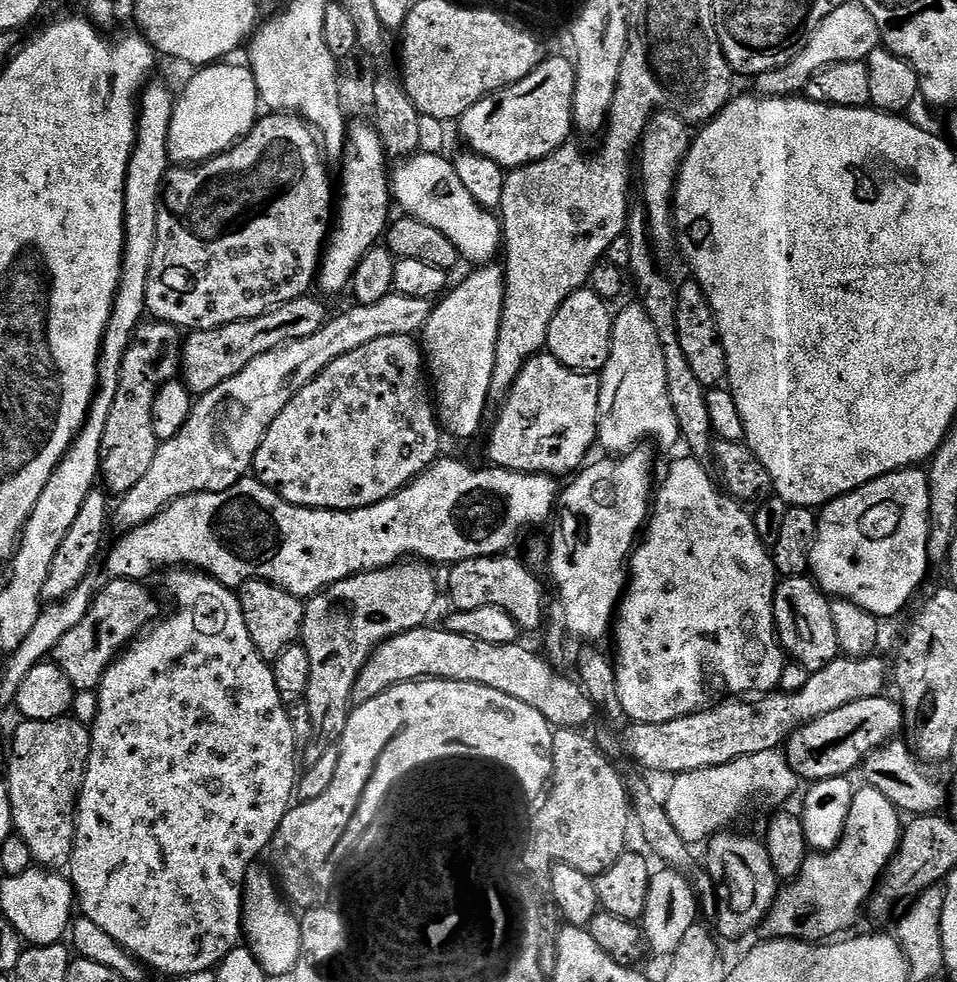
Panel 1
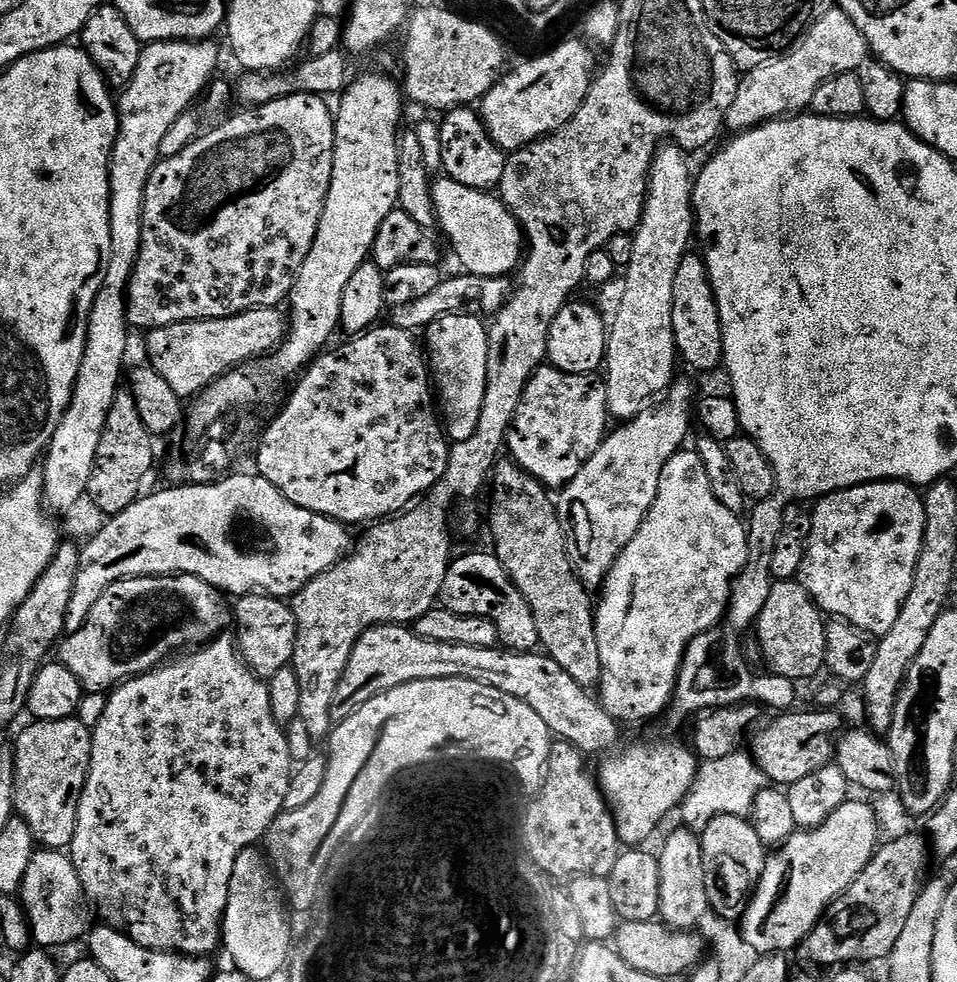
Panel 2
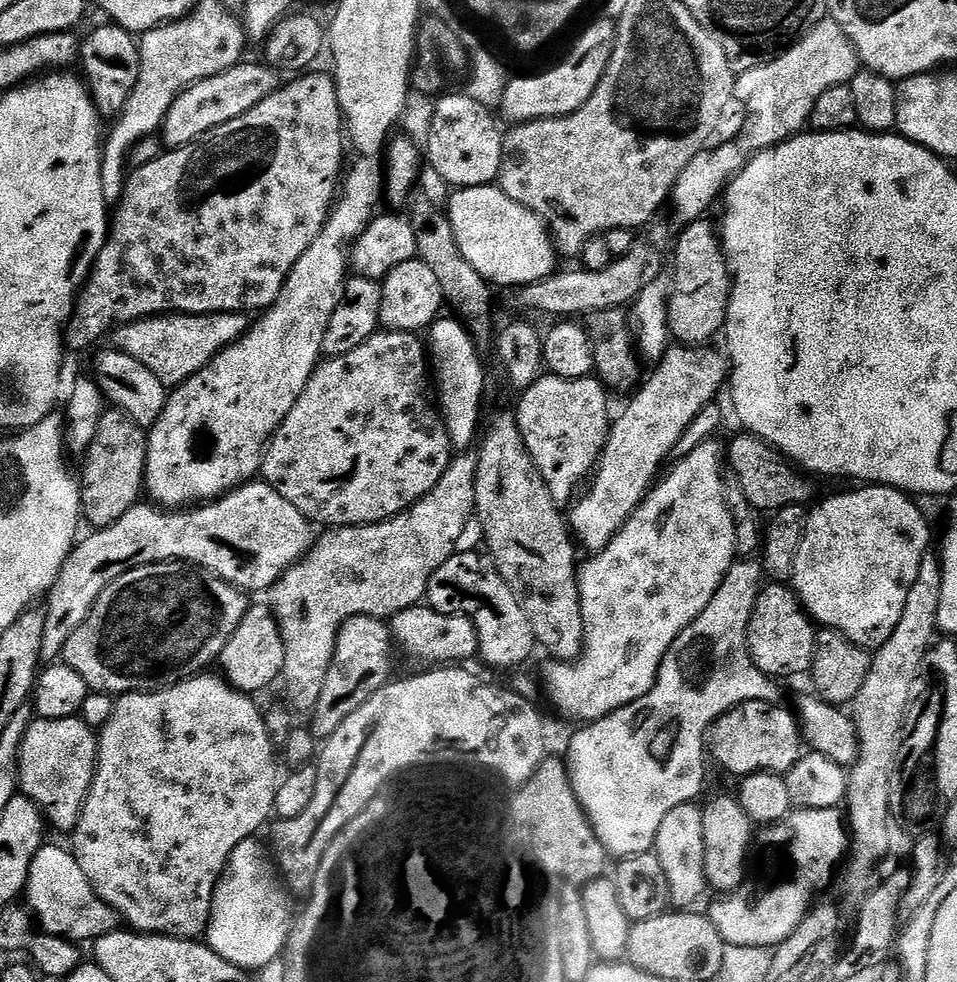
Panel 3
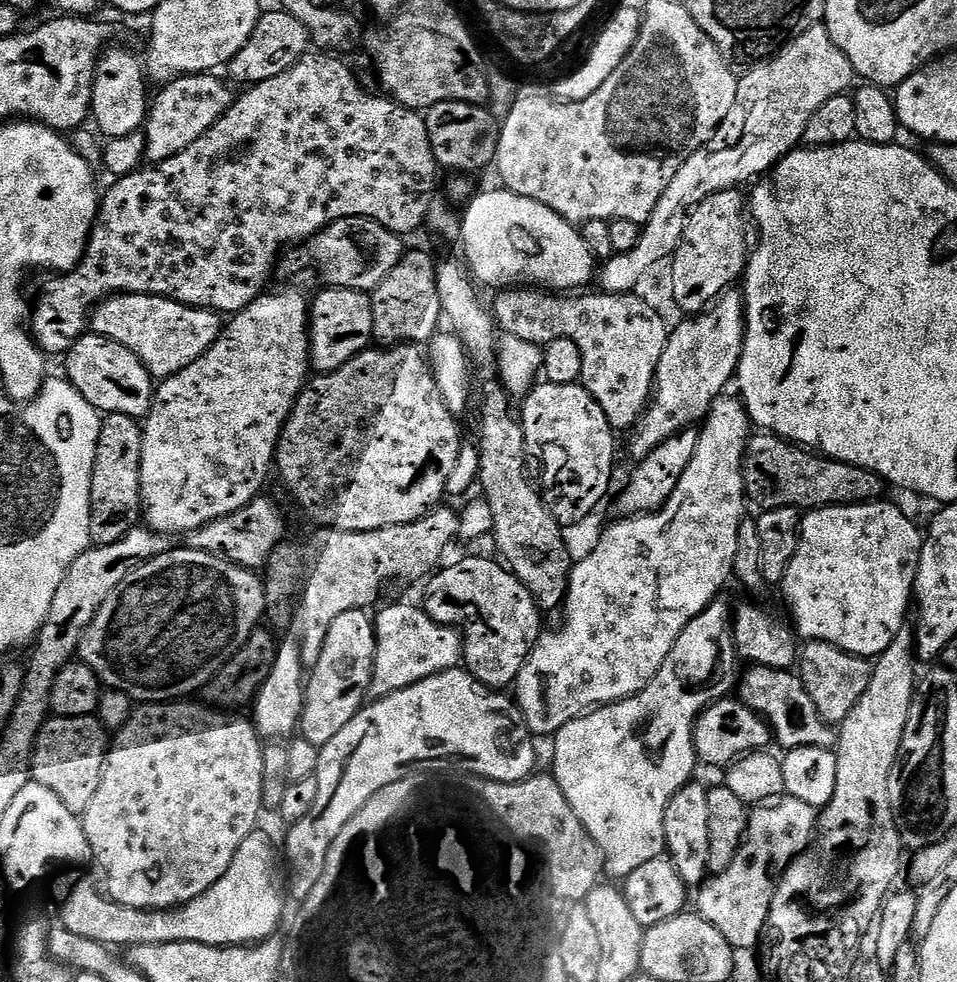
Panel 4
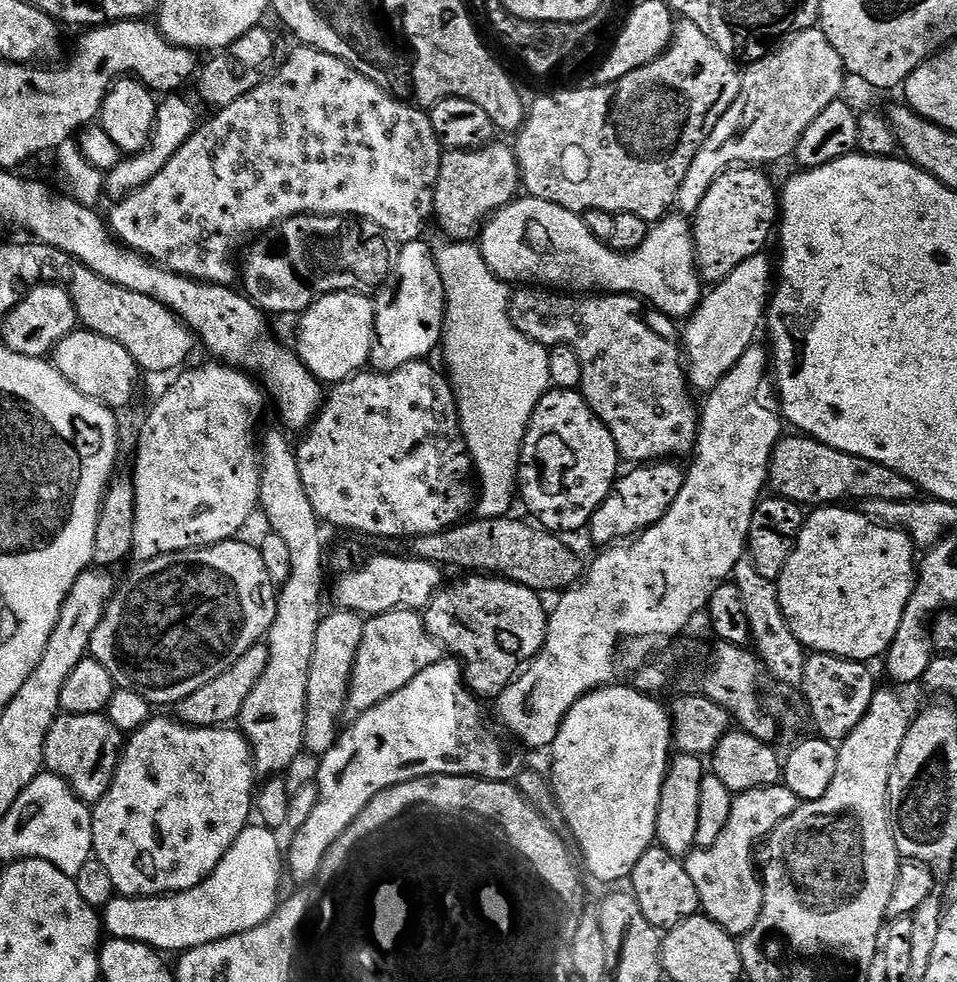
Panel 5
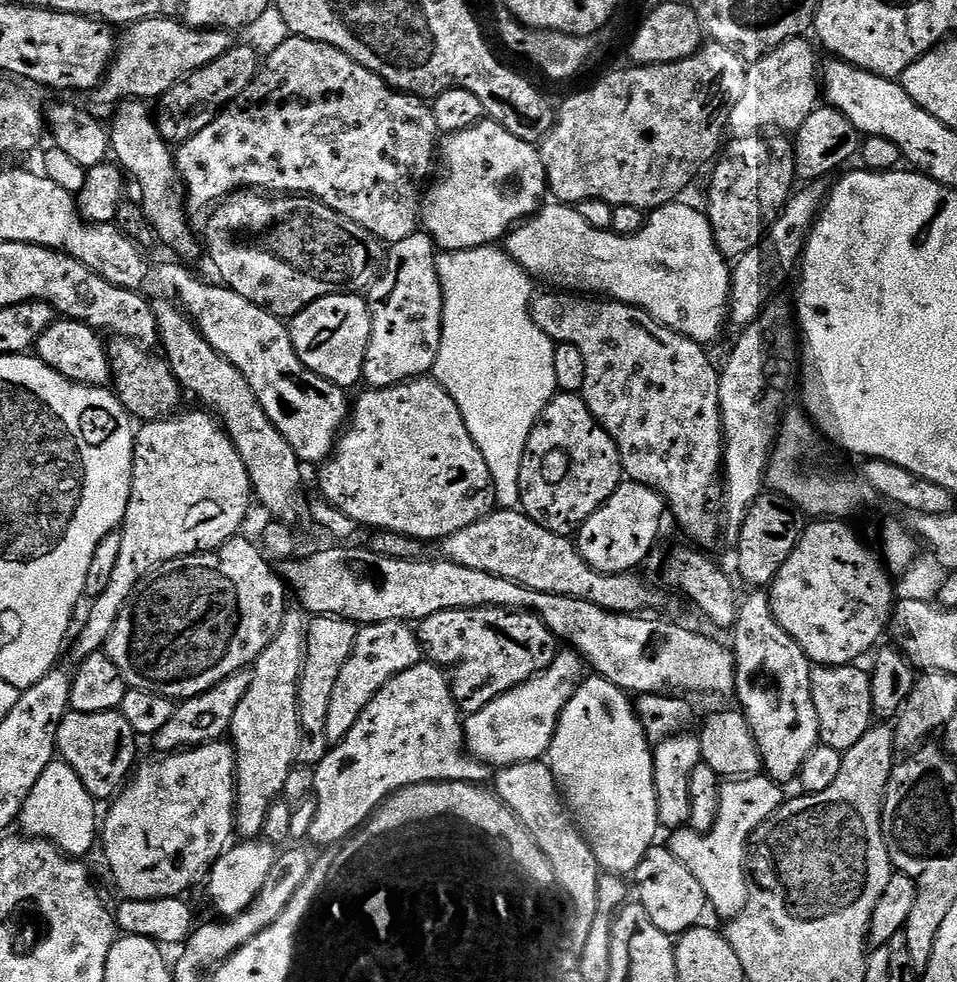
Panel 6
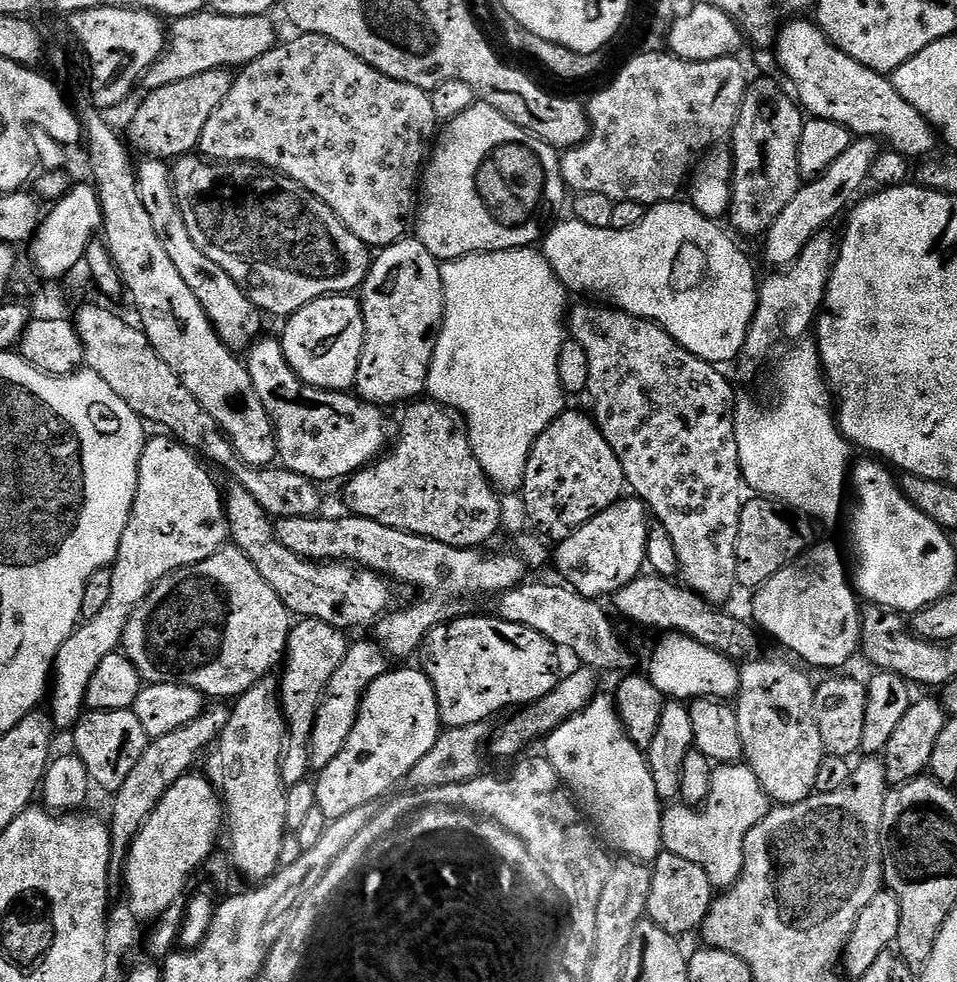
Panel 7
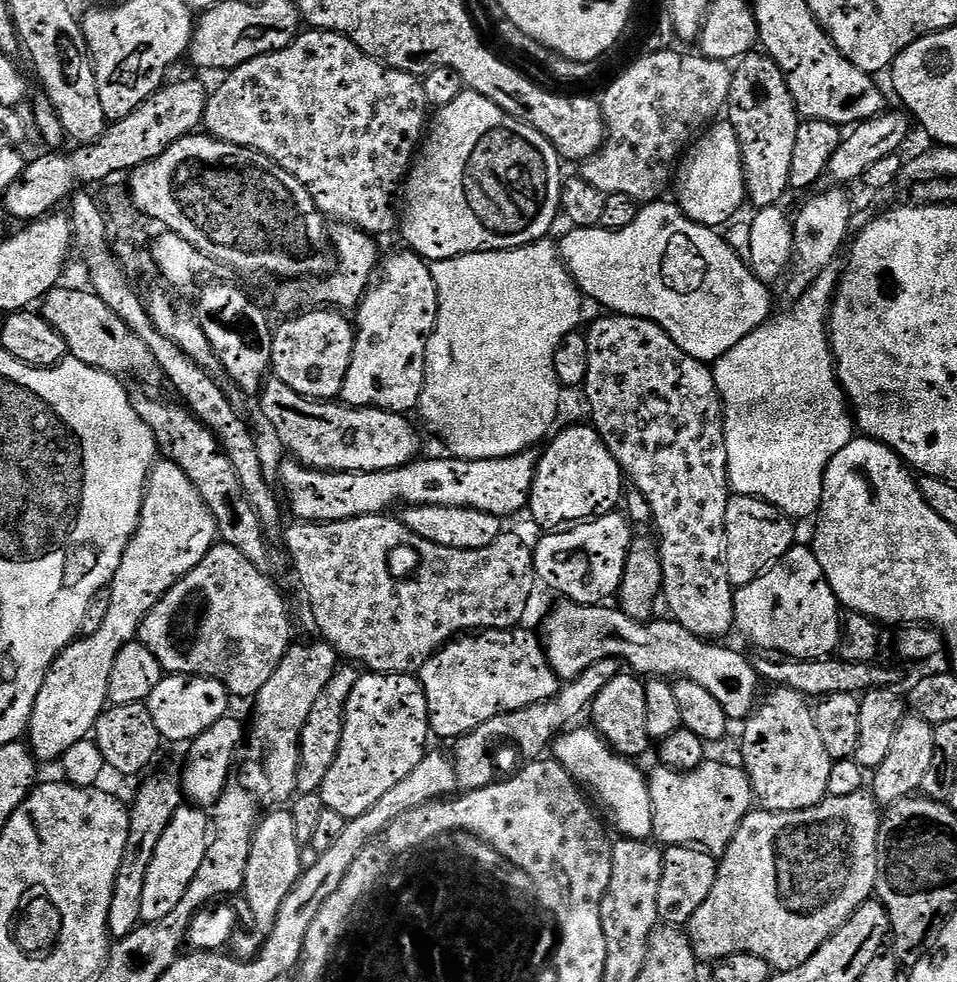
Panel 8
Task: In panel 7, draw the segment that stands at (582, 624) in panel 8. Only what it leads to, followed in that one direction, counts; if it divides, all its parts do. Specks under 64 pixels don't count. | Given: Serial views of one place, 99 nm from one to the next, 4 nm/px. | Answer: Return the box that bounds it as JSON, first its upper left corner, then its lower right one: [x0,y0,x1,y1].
[646,632,740,702]

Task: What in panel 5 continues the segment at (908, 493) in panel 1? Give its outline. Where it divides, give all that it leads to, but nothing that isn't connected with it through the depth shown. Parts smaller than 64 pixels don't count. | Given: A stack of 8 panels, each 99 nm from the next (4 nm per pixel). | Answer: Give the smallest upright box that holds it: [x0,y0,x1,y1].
[776,506,918,662]

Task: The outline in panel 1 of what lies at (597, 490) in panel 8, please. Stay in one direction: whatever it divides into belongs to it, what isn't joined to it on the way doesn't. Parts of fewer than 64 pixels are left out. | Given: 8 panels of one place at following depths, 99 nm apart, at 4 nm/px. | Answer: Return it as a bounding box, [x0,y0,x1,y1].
[488,354,600,478]

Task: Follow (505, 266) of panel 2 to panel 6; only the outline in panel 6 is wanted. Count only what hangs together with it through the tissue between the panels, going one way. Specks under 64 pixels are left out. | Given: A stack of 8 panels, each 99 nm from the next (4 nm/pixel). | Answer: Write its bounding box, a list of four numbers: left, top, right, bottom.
[506,202,732,346]

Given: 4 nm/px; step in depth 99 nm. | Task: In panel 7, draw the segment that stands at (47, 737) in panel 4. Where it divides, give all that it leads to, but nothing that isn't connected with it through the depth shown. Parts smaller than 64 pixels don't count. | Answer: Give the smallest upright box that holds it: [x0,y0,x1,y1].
[71,708,150,794]

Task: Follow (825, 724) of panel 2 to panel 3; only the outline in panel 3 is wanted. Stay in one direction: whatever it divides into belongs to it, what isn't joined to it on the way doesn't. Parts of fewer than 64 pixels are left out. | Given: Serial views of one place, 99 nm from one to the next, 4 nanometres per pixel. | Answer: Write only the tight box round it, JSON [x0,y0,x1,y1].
[710,700,806,778]

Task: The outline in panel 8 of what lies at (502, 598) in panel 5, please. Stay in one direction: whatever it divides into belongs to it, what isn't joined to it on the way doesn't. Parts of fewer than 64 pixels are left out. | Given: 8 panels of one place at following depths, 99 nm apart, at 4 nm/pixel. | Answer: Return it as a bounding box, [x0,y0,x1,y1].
[418,628,562,737]

